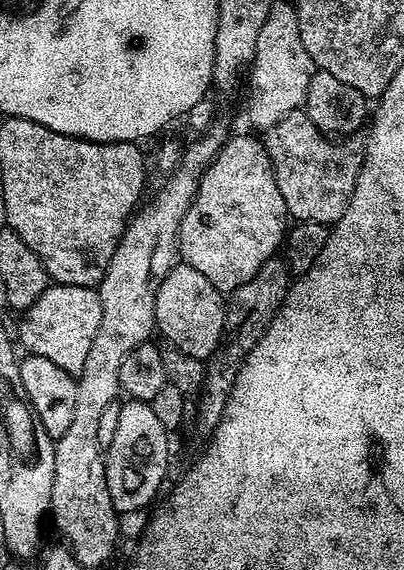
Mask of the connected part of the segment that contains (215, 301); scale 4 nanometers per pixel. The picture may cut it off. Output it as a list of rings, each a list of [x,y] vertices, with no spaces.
[[[176,264],[171,271],[161,280],[161,288],[157,288],[157,300],[155,301],[155,328],[161,335],[167,337],[166,341],[175,346],[181,352],[185,352],[191,358],[206,360],[210,358],[225,338],[225,298],[219,293],[197,268],[186,264]]]

